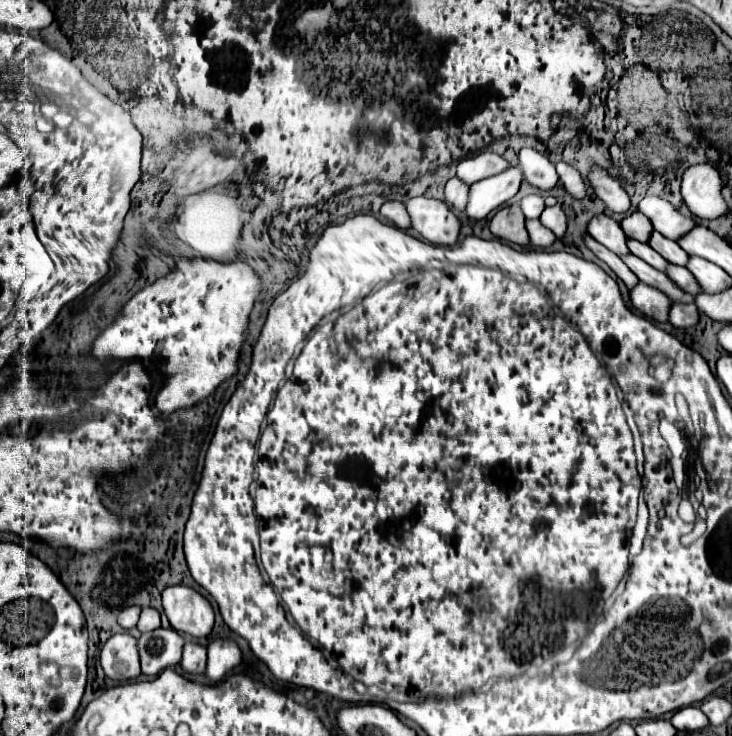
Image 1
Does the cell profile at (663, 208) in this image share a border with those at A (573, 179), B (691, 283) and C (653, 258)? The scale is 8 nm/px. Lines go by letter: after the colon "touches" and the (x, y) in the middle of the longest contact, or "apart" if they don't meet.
A: apart
B: apart
C: apart

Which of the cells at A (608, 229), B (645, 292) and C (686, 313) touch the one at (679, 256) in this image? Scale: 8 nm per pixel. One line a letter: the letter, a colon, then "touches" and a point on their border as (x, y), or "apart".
A: apart
B: apart
C: apart

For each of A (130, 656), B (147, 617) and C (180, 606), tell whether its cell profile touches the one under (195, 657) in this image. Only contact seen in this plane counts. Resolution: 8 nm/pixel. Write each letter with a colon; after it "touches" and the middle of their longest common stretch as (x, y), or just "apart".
A: apart
B: apart
C: touches (194, 639)

